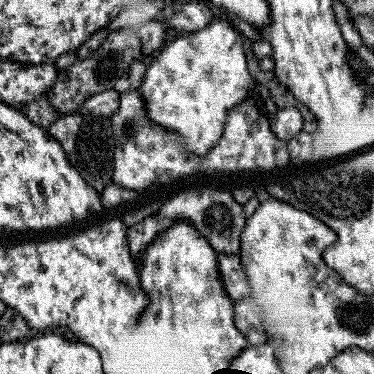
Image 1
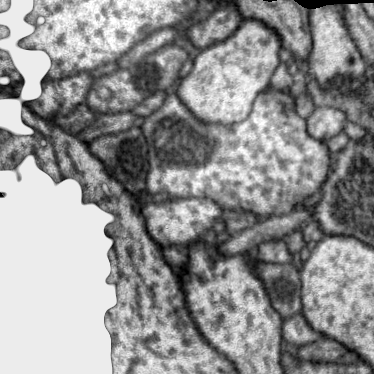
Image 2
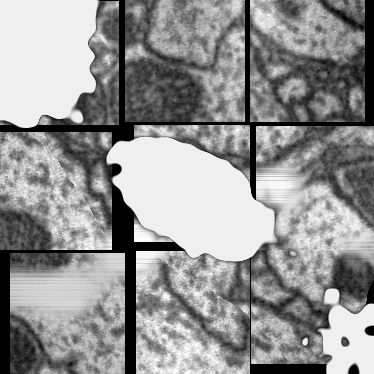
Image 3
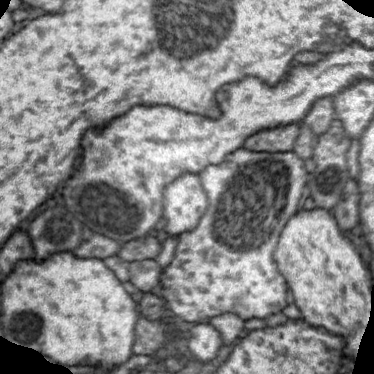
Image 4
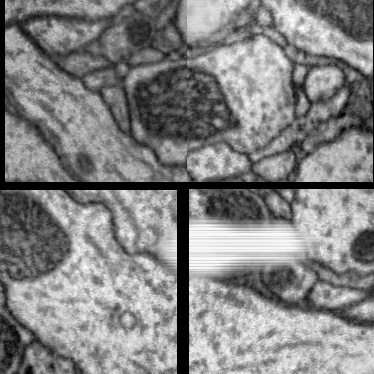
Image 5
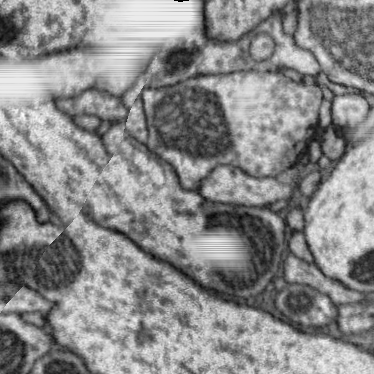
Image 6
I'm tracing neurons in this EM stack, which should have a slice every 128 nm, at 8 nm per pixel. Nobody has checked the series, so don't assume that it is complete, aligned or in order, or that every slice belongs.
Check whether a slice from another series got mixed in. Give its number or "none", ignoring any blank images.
none

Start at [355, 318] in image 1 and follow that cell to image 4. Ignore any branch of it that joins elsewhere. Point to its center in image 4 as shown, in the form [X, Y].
[68, 308]

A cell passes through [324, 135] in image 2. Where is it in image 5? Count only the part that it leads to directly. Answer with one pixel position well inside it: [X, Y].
[321, 83]

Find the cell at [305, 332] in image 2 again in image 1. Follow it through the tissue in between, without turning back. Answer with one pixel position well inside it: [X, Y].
[234, 277]

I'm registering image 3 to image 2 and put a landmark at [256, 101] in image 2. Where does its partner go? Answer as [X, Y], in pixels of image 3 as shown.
[219, 57]

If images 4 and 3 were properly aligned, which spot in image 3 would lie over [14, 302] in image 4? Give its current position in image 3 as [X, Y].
[332, 276]

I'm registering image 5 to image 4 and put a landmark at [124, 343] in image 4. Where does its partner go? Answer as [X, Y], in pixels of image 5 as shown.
[341, 157]

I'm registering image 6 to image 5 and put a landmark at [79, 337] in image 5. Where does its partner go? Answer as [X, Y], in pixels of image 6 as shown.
[101, 352]

